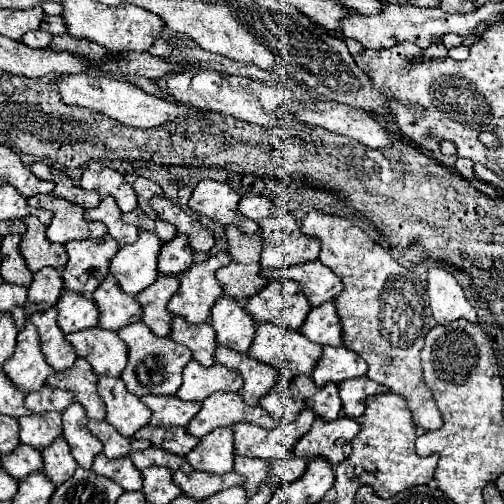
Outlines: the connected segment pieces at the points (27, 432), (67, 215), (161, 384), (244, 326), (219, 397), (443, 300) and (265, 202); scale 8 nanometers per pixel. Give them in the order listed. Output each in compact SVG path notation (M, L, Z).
M60 412L22 416L18 418L18 424L20 424L20 442L36 450L44 450L62 434L62 414Z
M36 194L28 198L32 208L46 208L54 214L50 226L46 228L48 242L66 244L72 240L100 240L106 236L106 228L100 222L86 222L84 208L56 198L54 194Z
M142 320L120 328L118 336L128 346L128 364L126 364L124 372L120 374L128 392L132 392L134 396L146 396L146 394L172 396L178 392L178 388L182 384L182 370L192 360L192 354L188 352L188 348L176 344L174 340L152 336L150 328Z
M230 296L218 298L210 310L210 324L220 346L236 352L248 352L256 334L256 322L244 312L242 302L232 300Z
M214 392L202 402L202 410L190 420L186 432L196 438L202 438L210 434L214 428L232 426L236 422L250 422L268 430L276 426L276 422L268 418L264 408L246 406L240 394Z
M440 266L428 270L428 298L436 324L448 324L452 320L468 320L476 324L476 310L466 300L462 286Z
M252 194L252 196L242 196L238 210L248 216L250 220L254 220L260 226L260 238L262 238L262 258L260 258L260 266L266 270L272 268L292 268L304 262L312 262L318 258L320 254L320 242L316 238L308 238L300 232L300 224L288 214L288 212L280 212L276 208L276 204L272 204L270 198L260 196L260 194Z

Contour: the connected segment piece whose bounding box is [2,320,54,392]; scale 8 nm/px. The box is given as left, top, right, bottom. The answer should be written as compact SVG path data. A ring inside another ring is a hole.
M26 320L24 328L18 332L16 350L2 370L4 374L8 374L12 384L24 392L38 390L46 384L48 376L54 374L54 370L44 362L38 332L30 320Z

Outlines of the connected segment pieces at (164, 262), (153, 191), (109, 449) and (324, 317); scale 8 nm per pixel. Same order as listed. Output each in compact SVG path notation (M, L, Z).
M178 234L170 242L162 244L162 250L158 256L158 272L164 276L178 276L184 270L188 270L192 262L194 262L194 252L188 240L182 234Z
M126 174L126 180L128 180L128 184L134 188L134 192L138 194L138 206L144 208L144 212L146 212L150 218L158 218L156 212L150 208L148 202L150 202L150 198L154 198L154 196L164 196L160 184L152 182L152 180L144 178L144 176L138 176L138 174Z
M90 420L88 428L104 444L104 450L102 452L108 458L122 458L122 456L128 456L132 452L132 446L130 446L132 440L120 436L110 424L106 424L106 420L102 420L102 422Z
M332 302L312 308L300 332L316 344L342 346L342 330L340 330L340 322L338 322L336 308Z

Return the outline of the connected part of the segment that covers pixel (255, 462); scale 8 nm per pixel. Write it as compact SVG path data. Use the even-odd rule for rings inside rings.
M290 456L290 460L260 460L260 458L234 458L234 472L246 478L246 496L254 496L262 482L266 484L290 484L306 472L306 460Z

